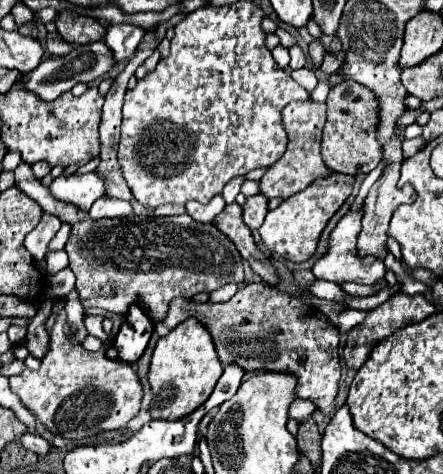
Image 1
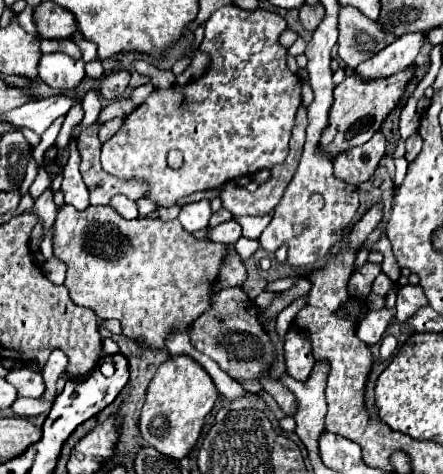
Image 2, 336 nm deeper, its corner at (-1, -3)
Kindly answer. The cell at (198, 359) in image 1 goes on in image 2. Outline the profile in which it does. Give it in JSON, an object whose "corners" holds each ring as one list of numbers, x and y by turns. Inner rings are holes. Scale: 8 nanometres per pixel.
{"corners":[[179,354,165,360,157,368,153,380,149,382,147,398,141,408,139,430,143,440,149,446,157,448,161,454,183,458,195,446,201,428,205,424,205,416,211,412,215,400,217,400,217,388,211,376,191,356]]}

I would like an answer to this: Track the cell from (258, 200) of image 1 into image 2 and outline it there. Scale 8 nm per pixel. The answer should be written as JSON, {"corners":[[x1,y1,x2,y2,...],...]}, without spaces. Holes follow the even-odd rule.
{"corners":[[229,220,229,222,223,222,219,226,215,226,211,232,209,232,209,240,213,242,221,242,221,244,235,244,241,236,241,224,235,222,235,220]]}

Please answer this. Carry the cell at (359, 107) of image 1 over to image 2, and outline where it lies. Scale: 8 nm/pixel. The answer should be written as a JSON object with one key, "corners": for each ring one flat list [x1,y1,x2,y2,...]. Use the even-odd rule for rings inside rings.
{"corners":[[375,132,375,136,369,142,349,148,347,152,341,152,333,158,335,176,347,184,359,186,373,176,383,154,385,154,385,136,383,132]]}

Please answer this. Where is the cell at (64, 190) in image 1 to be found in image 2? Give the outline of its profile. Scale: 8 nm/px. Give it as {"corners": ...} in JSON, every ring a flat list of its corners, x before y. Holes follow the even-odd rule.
{"corners":[[113,196,109,206,111,206,111,208,115,208,123,218,137,218,137,216,139,216,135,202,133,202,133,200,129,200,127,196]]}

